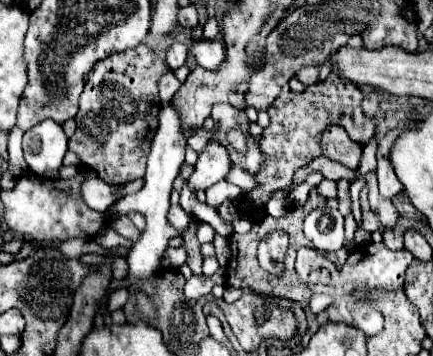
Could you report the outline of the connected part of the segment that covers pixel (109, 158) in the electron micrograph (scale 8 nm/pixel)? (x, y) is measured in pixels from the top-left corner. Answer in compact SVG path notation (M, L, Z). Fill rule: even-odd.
M147 45L109 55L95 63L79 99L77 131L69 139L69 149L111 185L121 185L143 177L151 141L157 131L157 111L161 109L157 81L167 71L165 61Z

